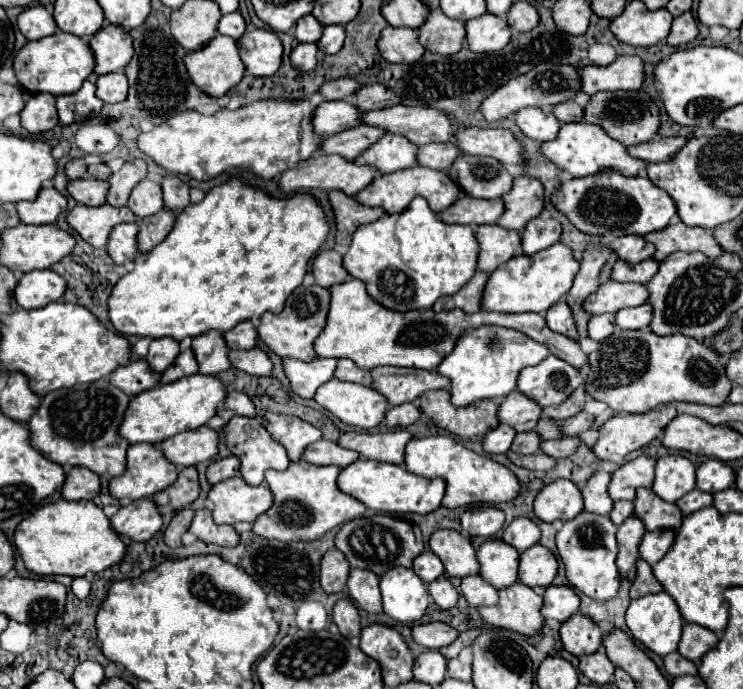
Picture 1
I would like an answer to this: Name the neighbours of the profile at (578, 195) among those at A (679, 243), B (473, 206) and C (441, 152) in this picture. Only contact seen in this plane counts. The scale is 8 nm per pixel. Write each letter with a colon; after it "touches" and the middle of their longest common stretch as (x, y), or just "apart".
A: touches (662, 228)
B: apart
C: apart

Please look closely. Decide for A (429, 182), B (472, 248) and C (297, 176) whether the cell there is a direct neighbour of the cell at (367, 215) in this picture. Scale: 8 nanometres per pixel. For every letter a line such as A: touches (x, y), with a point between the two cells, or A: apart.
A: touches (370, 205)
B: touches (358, 228)
C: touches (342, 191)

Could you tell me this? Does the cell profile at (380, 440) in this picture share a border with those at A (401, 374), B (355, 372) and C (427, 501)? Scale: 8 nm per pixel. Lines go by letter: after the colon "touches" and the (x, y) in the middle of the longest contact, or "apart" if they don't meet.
A: apart
B: apart
C: touches (381, 461)

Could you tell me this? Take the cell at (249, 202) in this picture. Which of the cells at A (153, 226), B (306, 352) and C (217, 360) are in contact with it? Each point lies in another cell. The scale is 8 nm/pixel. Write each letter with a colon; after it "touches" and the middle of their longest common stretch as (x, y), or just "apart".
A: touches (163, 239)
B: touches (283, 305)
C: touches (207, 331)

